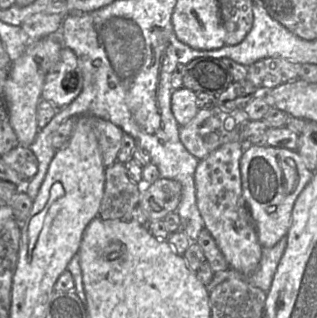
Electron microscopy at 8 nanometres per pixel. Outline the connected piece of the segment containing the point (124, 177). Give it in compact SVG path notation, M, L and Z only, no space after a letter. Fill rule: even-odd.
M117 161L105 170L105 188L99 208L104 220L120 220L139 205L142 184L132 182L124 164Z

